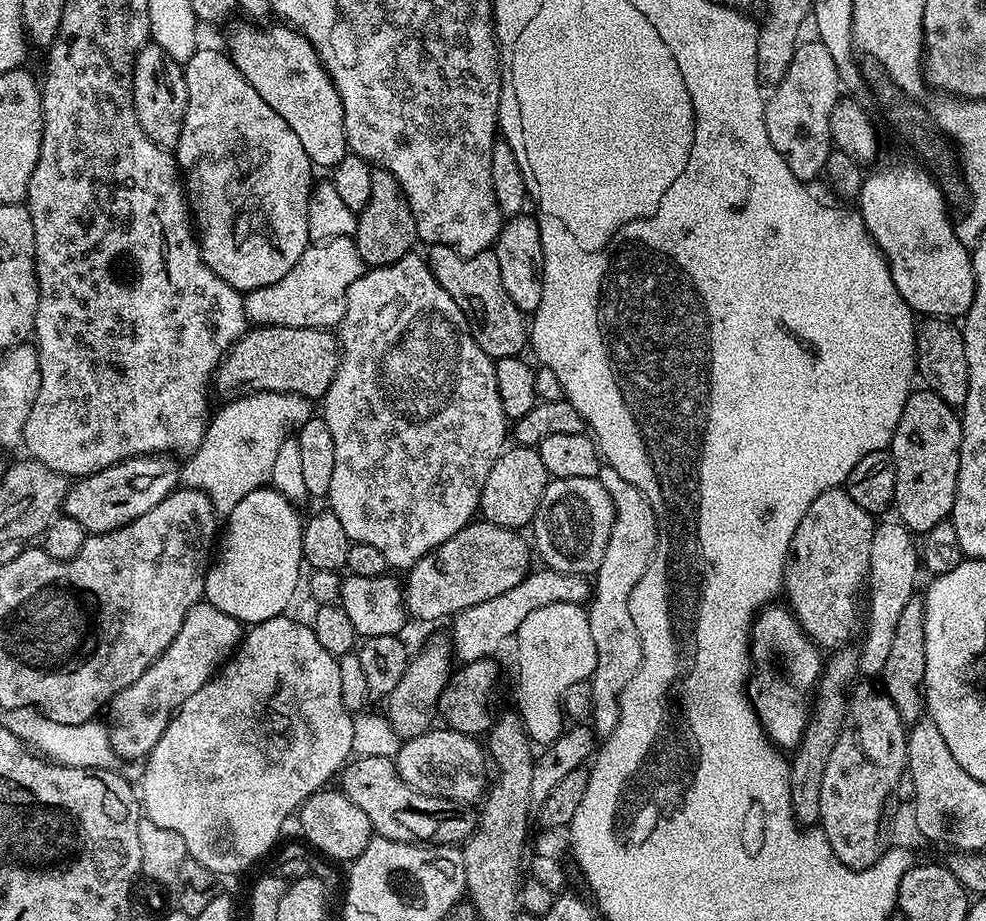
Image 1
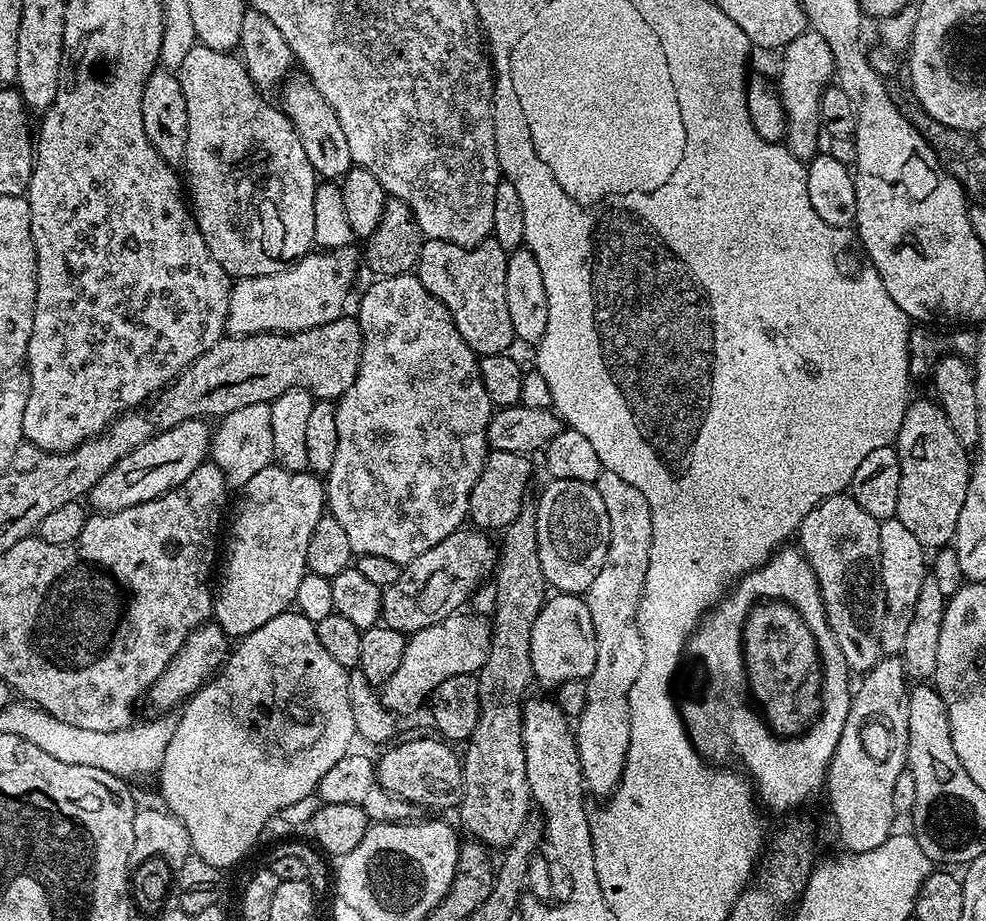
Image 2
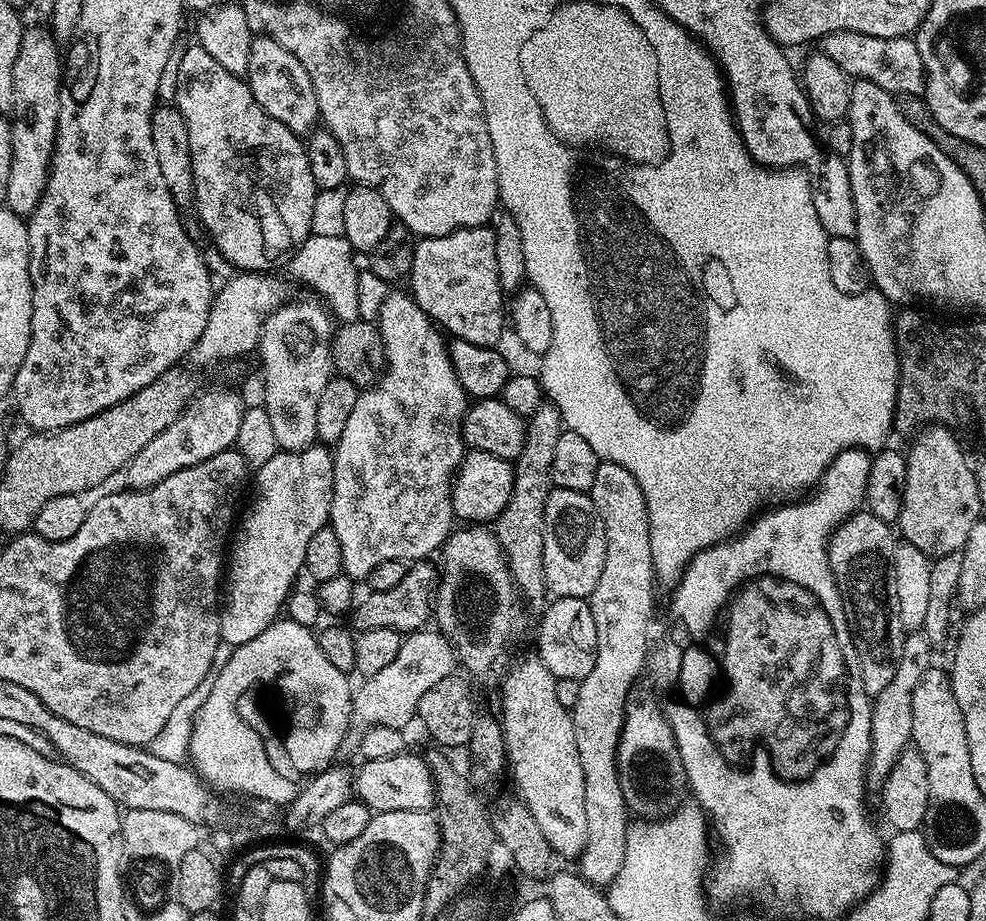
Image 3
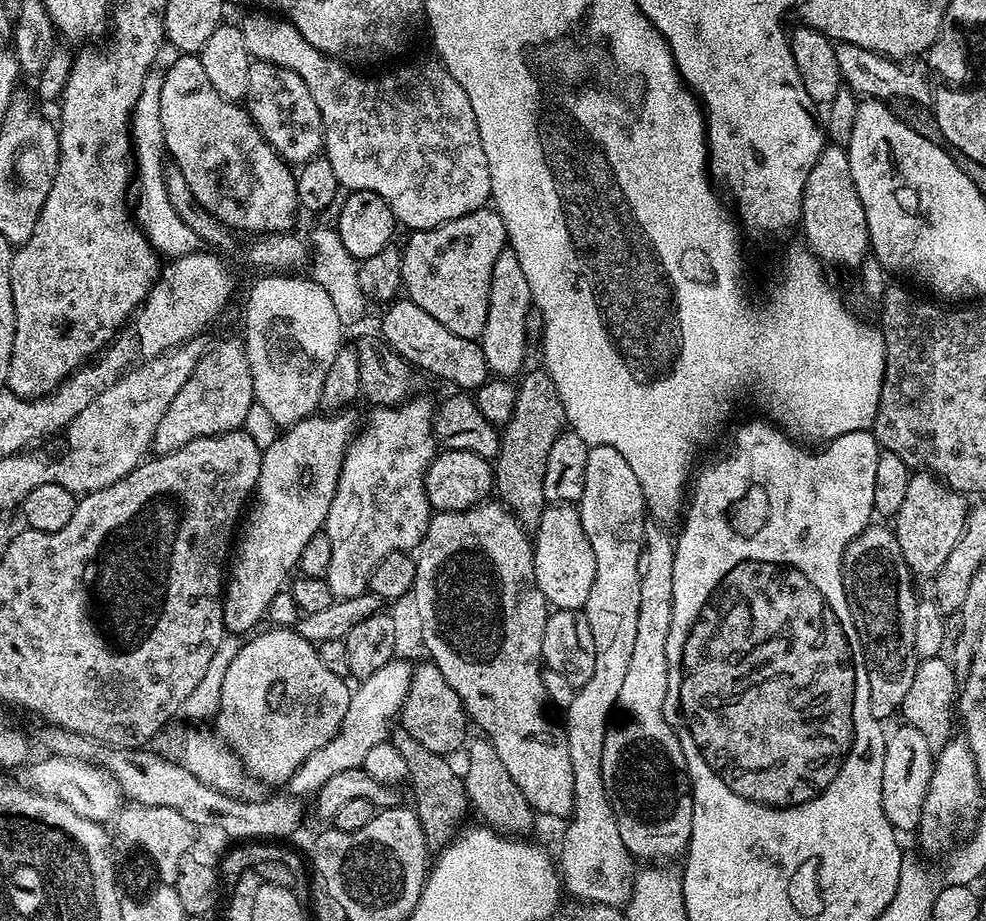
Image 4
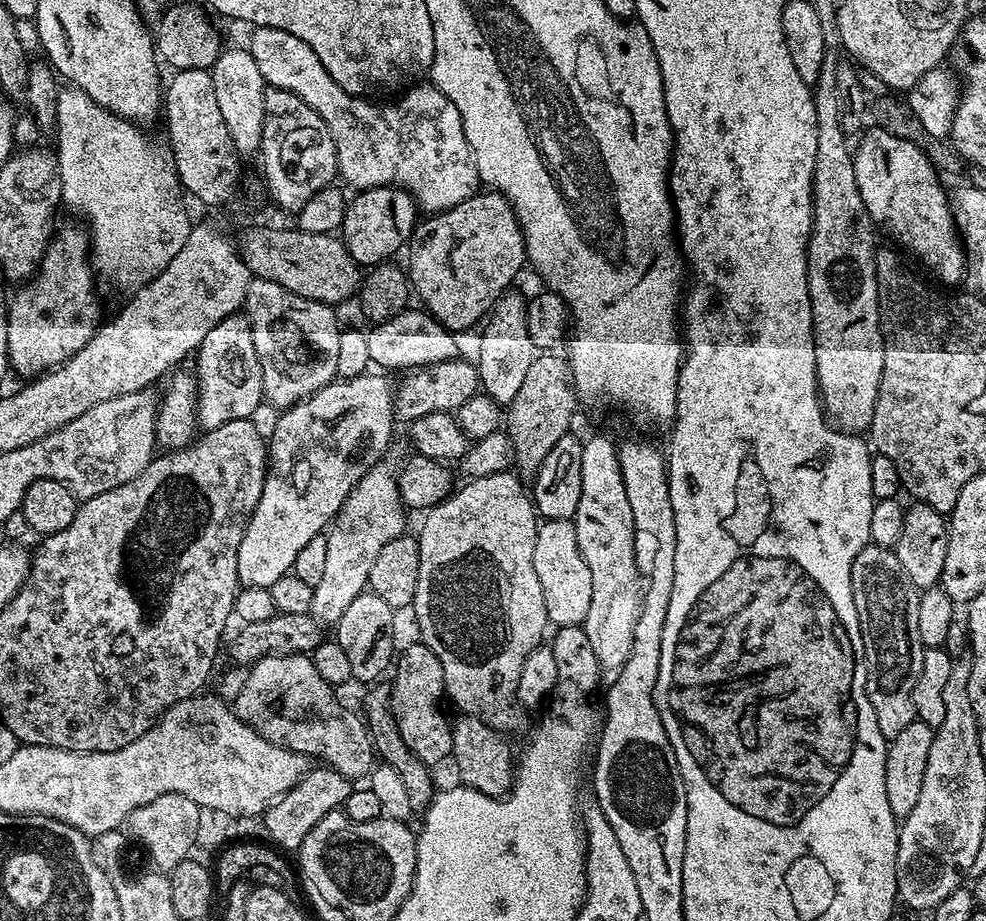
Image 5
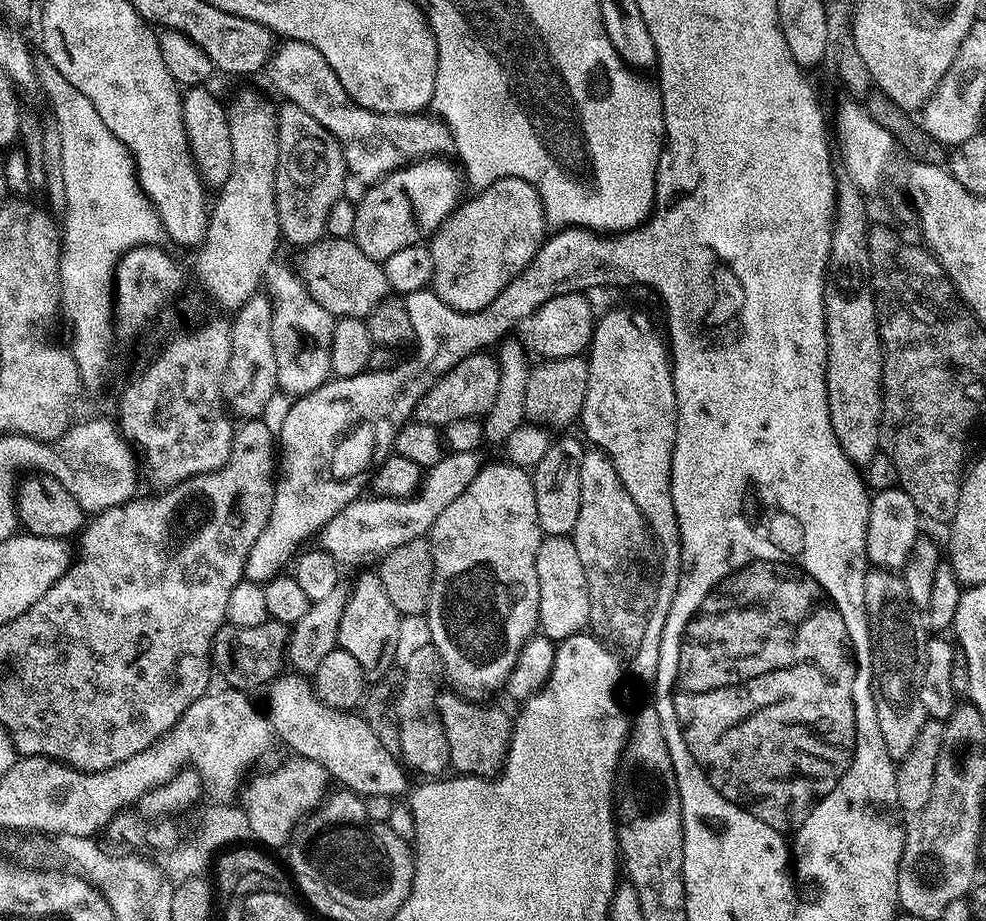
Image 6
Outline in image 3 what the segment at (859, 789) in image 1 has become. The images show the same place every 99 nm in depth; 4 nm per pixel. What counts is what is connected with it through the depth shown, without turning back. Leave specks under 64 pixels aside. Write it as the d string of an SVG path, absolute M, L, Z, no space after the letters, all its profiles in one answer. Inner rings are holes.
M909 631L904 637L900 661L896 663L894 678L890 678L890 686L879 692L872 700L872 721L870 722L870 754L866 780L869 785L880 786L898 761L899 755L909 747L912 738L912 695L914 686L928 671L933 663L928 635L921 631Z

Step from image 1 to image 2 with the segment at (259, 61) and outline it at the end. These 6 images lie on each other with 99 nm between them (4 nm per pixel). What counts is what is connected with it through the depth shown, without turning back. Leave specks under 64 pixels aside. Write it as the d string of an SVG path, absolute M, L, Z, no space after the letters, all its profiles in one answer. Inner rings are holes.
M303 74L289 75L279 92L279 107L294 126L302 142L302 150L306 150L306 158L310 158L310 166L317 177L328 182L339 181L354 165L350 158L350 146L346 143L346 133L342 131L342 126L338 123L338 114L334 114L330 102L326 102L326 98L318 94L312 81Z

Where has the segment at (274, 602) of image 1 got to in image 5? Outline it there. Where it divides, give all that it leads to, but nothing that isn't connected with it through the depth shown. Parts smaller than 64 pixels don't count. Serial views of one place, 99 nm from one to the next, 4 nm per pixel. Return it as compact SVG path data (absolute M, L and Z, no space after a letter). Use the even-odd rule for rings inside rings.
M372 375L356 376L353 380L337 379L326 387L320 388L314 395L307 396L305 400L299 400L293 408L285 408L280 412L278 422L274 426L272 439L267 441L268 473L262 486L262 498L258 498L258 506L246 526L246 534L242 538L242 546L238 546L238 578L243 587L269 589L274 582L278 582L278 578L289 575L294 566L294 558L298 558L298 550L302 550L302 546L306 546L306 542L310 542L310 538L321 535L331 525L332 521L336 519L336 515L340 513L341 506L346 502L350 490L354 490L356 483L384 458L384 450L392 438L392 424L394 425L394 413L392 410L394 384L393 381L390 382L384 377L387 375Z

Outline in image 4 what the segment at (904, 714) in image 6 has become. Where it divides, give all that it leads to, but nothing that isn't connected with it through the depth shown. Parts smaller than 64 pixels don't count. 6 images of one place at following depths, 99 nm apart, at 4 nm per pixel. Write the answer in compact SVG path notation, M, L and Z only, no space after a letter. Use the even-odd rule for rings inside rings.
M873 522L862 530L846 546L844 551L844 589L846 602L850 606L852 621L860 644L864 648L864 661L870 682L870 710L874 710L874 718L881 722L887 721L887 716L896 716L902 702L910 691L910 682L914 682L914 670L918 657L914 650L914 610L918 594L912 590L914 577L902 558L902 550L898 546L898 538L891 527L883 528L880 522Z

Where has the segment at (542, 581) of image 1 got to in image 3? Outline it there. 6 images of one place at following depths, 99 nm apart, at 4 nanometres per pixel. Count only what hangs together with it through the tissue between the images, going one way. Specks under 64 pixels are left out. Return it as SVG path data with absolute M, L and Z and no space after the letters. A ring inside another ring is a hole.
M417 630L405 635L400 642L400 649L394 662L388 663L378 674L366 676L355 685L352 693L353 729L370 728L407 729L411 720L418 716L420 699L430 686L442 682L442 678L457 671L456 650L451 642L438 630Z

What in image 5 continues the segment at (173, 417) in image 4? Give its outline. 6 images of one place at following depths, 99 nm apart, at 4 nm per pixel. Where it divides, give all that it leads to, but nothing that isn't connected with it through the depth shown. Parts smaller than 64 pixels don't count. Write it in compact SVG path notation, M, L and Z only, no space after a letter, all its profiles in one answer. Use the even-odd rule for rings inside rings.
M247 315L222 318L222 322L202 338L194 353L195 360L196 419L199 427L207 430L252 417L264 400L264 387L262 366L258 362L258 350L254 350L254 334Z

